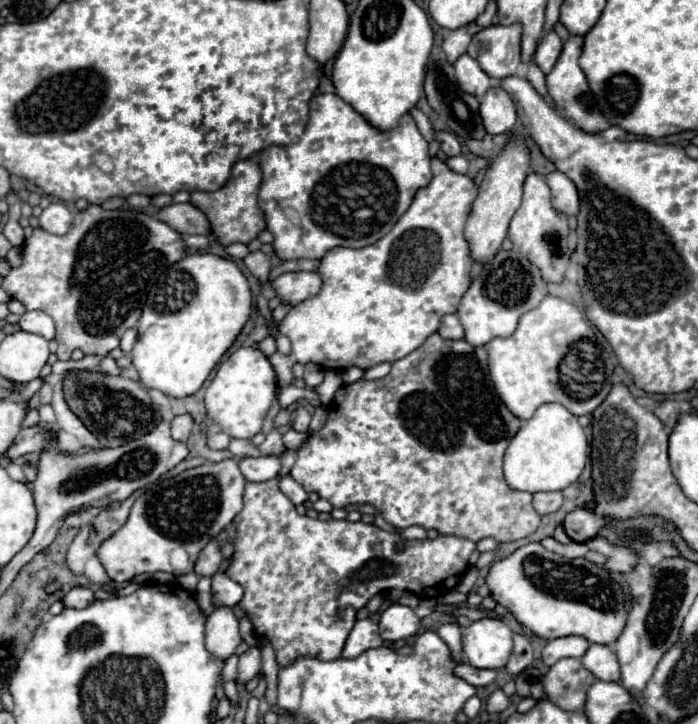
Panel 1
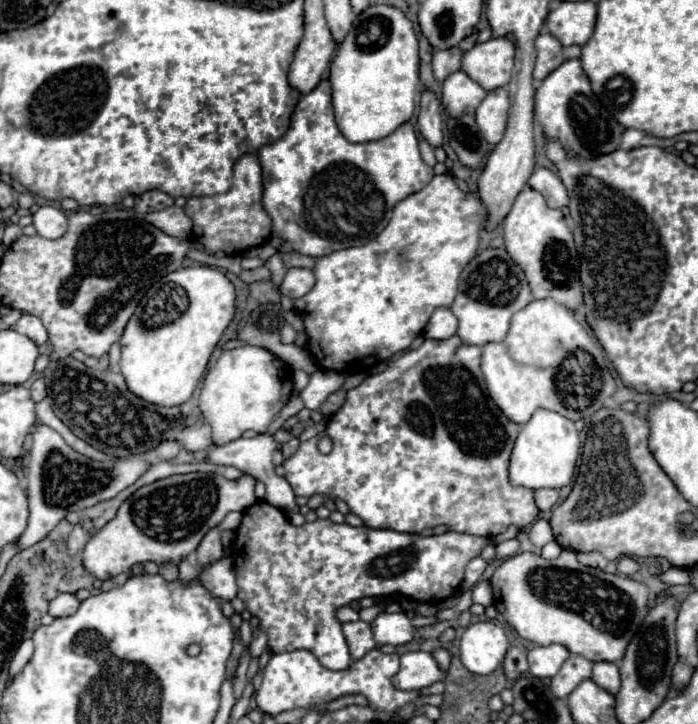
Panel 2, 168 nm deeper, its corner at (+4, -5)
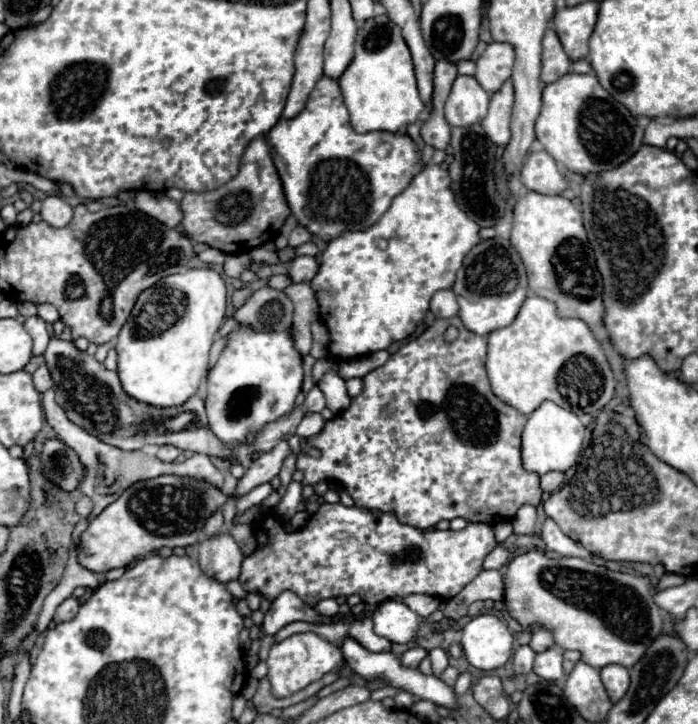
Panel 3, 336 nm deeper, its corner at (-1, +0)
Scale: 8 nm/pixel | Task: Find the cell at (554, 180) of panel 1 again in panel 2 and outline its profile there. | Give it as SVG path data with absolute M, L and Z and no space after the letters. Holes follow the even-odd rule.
M536 168L534 174L530 176L528 184L534 190L538 190L538 192L544 194L544 198L546 198L546 202L548 202L550 208L564 208L570 202L568 192L566 192L562 180L554 172L550 172L546 168Z

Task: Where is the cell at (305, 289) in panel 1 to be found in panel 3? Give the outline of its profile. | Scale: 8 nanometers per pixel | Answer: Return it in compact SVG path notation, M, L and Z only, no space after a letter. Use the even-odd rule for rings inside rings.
M301 255L301 257L295 257L291 261L291 271L289 271L289 277L293 279L293 283L309 283L315 275L317 275L317 259L311 257L311 255Z

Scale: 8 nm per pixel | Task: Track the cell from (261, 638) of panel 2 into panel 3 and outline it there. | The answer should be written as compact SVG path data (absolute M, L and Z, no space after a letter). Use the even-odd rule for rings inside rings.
M283 591L277 599L271 601L271 609L265 613L263 619L263 633L275 635L279 629L293 621L307 621L307 623L335 623L335 617L323 617L313 607L305 605L293 591Z

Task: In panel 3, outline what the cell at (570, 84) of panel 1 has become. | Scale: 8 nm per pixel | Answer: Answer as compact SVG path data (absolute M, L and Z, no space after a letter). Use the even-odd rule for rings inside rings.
M567 73L543 89L543 107L535 125L537 139L545 151L565 169L589 175L619 167L643 145L643 127L637 119L601 87L595 75Z

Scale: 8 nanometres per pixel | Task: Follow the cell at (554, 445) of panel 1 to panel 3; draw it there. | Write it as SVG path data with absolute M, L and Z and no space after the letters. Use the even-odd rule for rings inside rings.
M543 401L527 419L523 429L523 467L545 475L549 471L567 471L575 465L585 437L585 427L573 411L559 407L553 401Z

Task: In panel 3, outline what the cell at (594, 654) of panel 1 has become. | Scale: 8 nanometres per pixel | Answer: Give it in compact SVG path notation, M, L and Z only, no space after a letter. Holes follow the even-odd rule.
M607 665L601 669L601 681L609 693L609 699L617 703L629 689L629 671L619 665Z

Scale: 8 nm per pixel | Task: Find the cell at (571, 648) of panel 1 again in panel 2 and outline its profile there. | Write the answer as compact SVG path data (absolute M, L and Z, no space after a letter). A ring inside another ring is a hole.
M562 644L536 646L528 652L530 672L538 678L552 678L568 656L570 656L570 650Z

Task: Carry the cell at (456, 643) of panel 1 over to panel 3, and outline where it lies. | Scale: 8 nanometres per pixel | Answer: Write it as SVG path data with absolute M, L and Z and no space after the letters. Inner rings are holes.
M433 649L433 651L429 651L429 657L431 657L431 669L433 669L433 673L439 677L439 675L445 671L445 667L449 665L449 657L447 657L447 653L445 653L443 649Z

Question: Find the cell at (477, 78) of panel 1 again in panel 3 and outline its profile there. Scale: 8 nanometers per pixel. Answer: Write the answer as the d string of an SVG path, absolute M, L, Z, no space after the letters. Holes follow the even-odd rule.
M459 75L445 103L445 119L451 127L469 127L487 115L489 95L475 77Z

